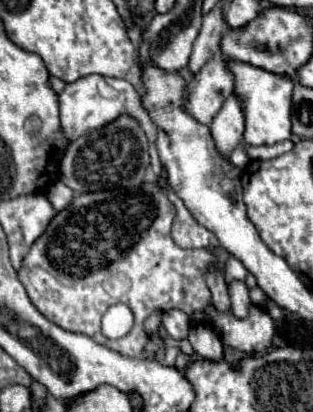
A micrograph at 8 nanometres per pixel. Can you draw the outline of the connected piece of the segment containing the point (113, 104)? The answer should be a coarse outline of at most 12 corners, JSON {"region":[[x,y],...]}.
{"region":[[90,74],[58,94],[68,142],[114,122],[140,120],[150,164],[162,166],[156,128],[130,82]]}

